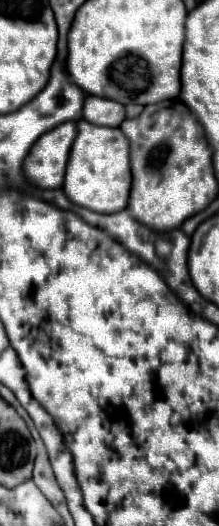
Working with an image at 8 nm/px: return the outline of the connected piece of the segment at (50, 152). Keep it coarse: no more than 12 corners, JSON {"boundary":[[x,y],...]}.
{"boundary":[[76,121],[34,143],[24,173],[42,189],[62,187]]}

